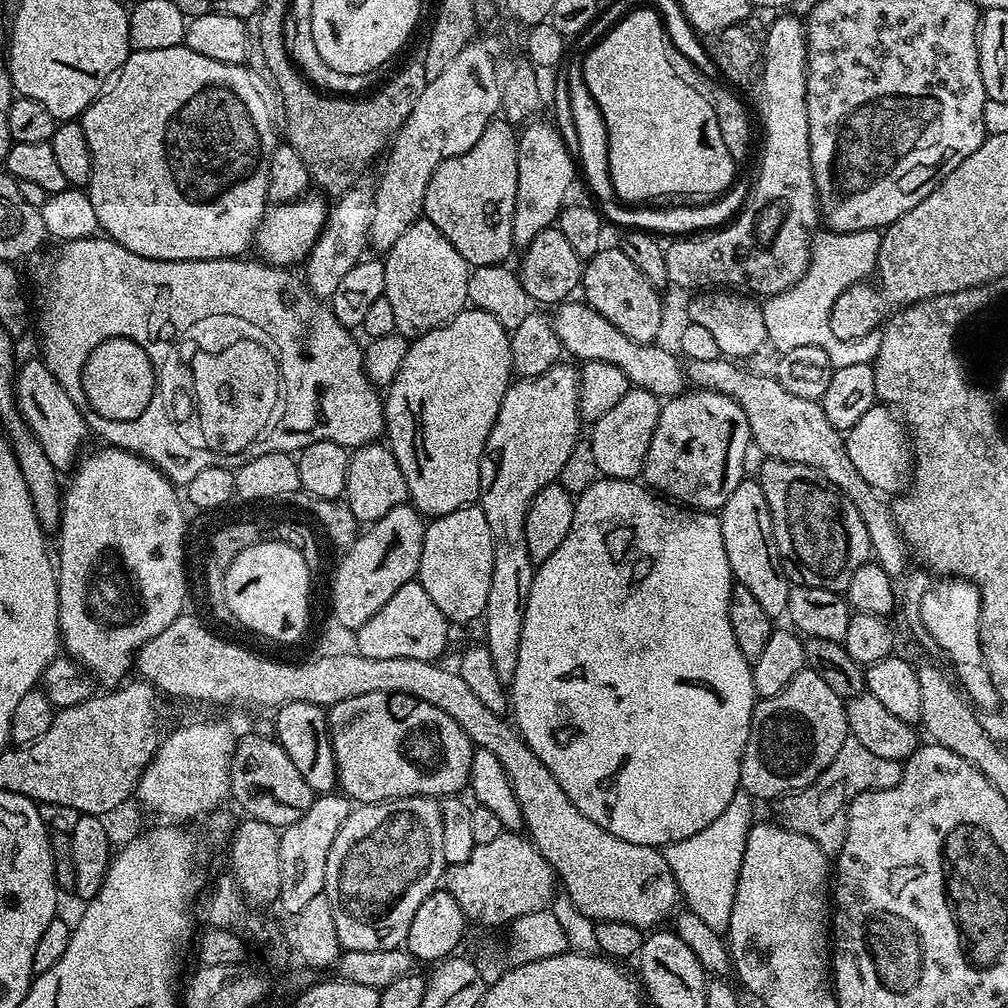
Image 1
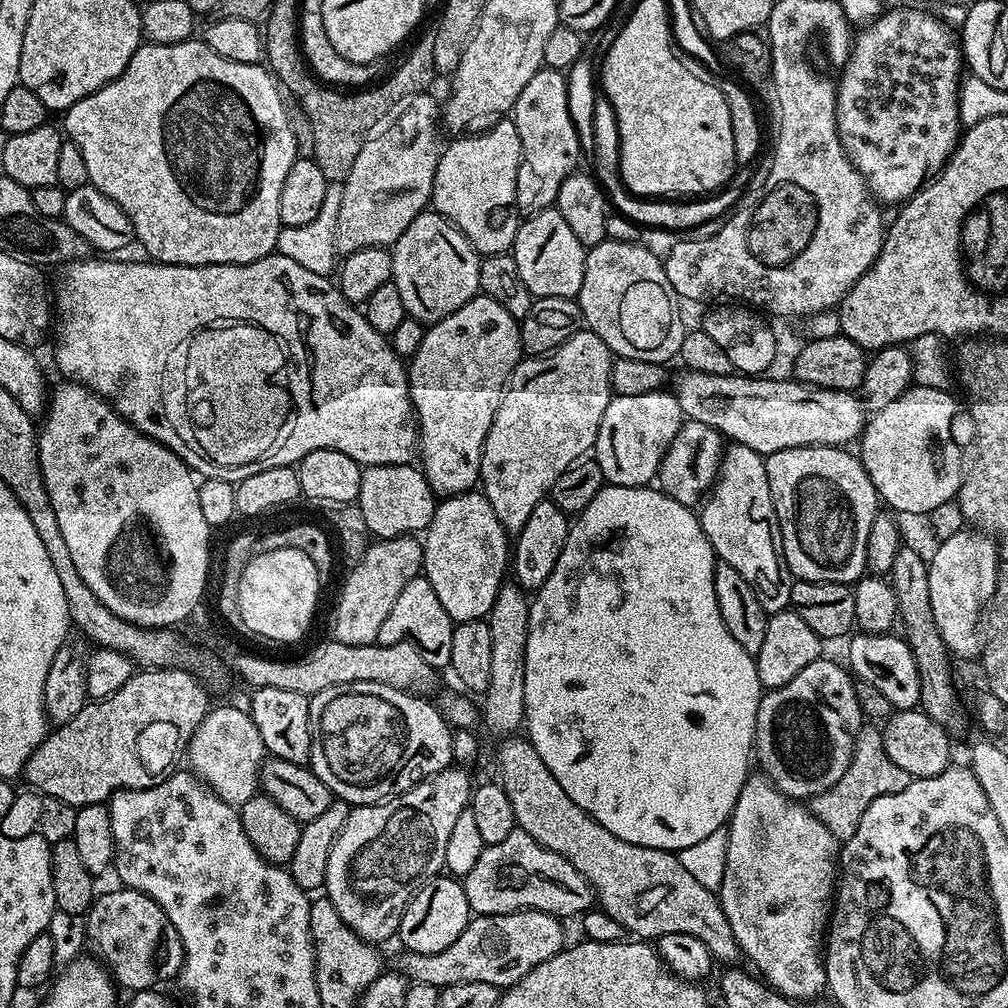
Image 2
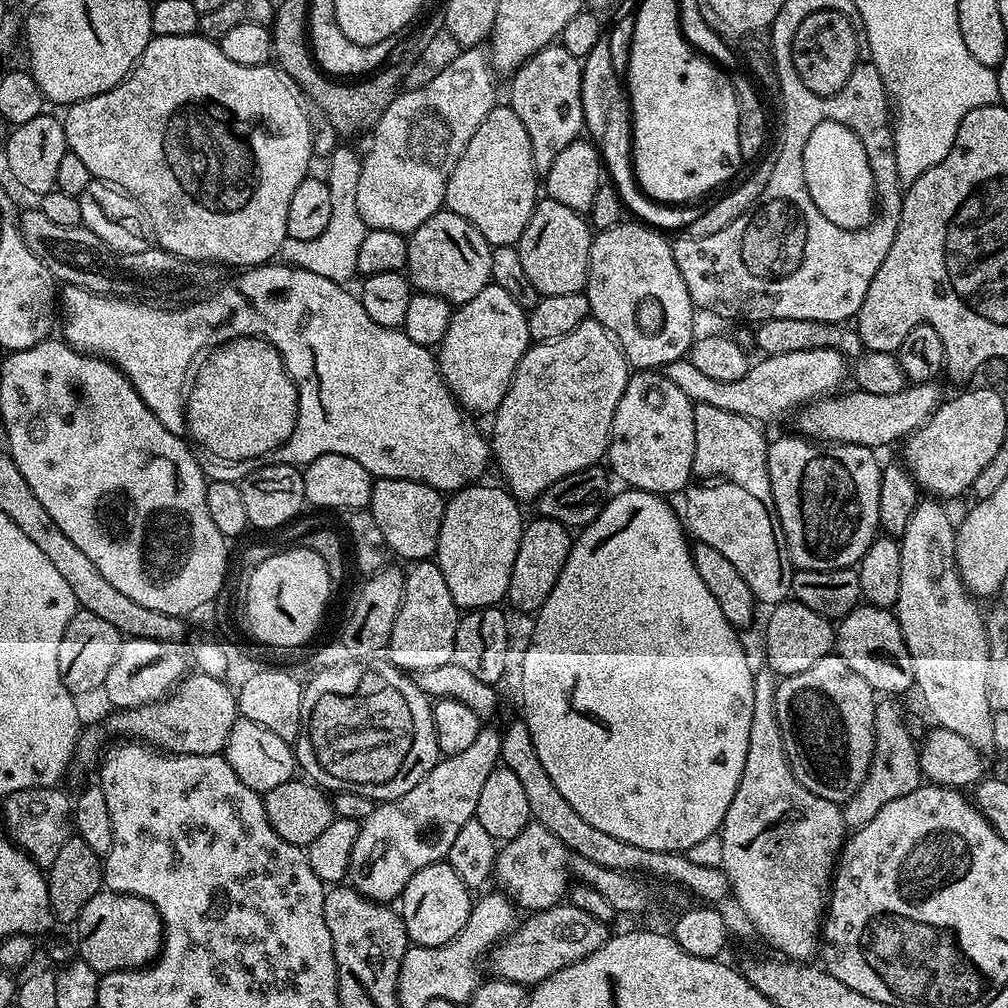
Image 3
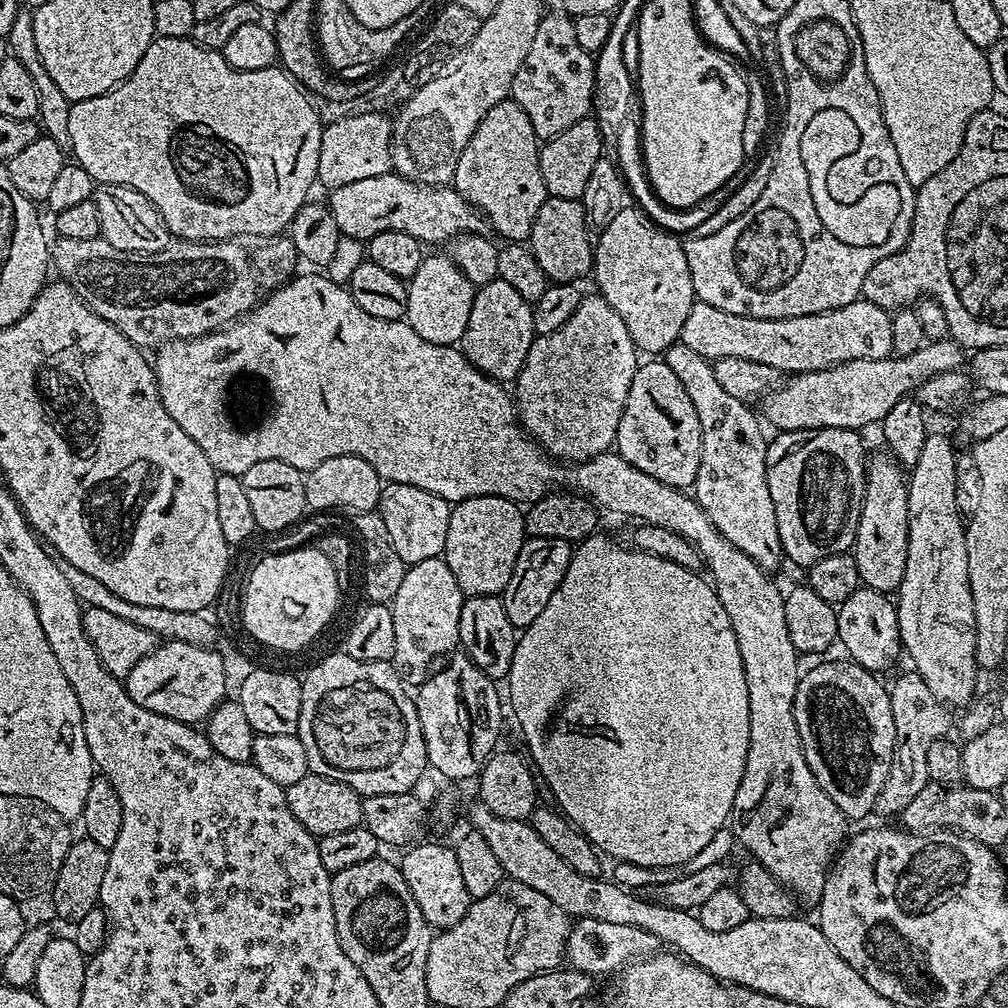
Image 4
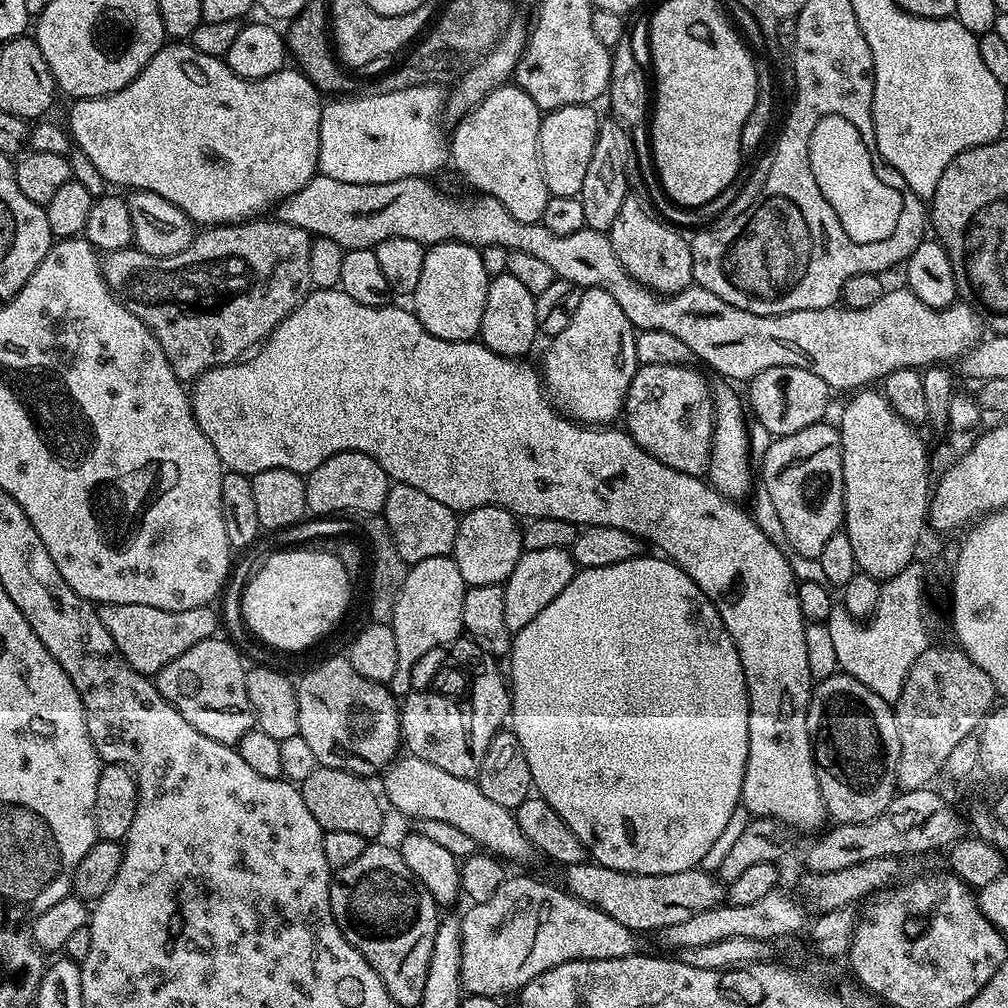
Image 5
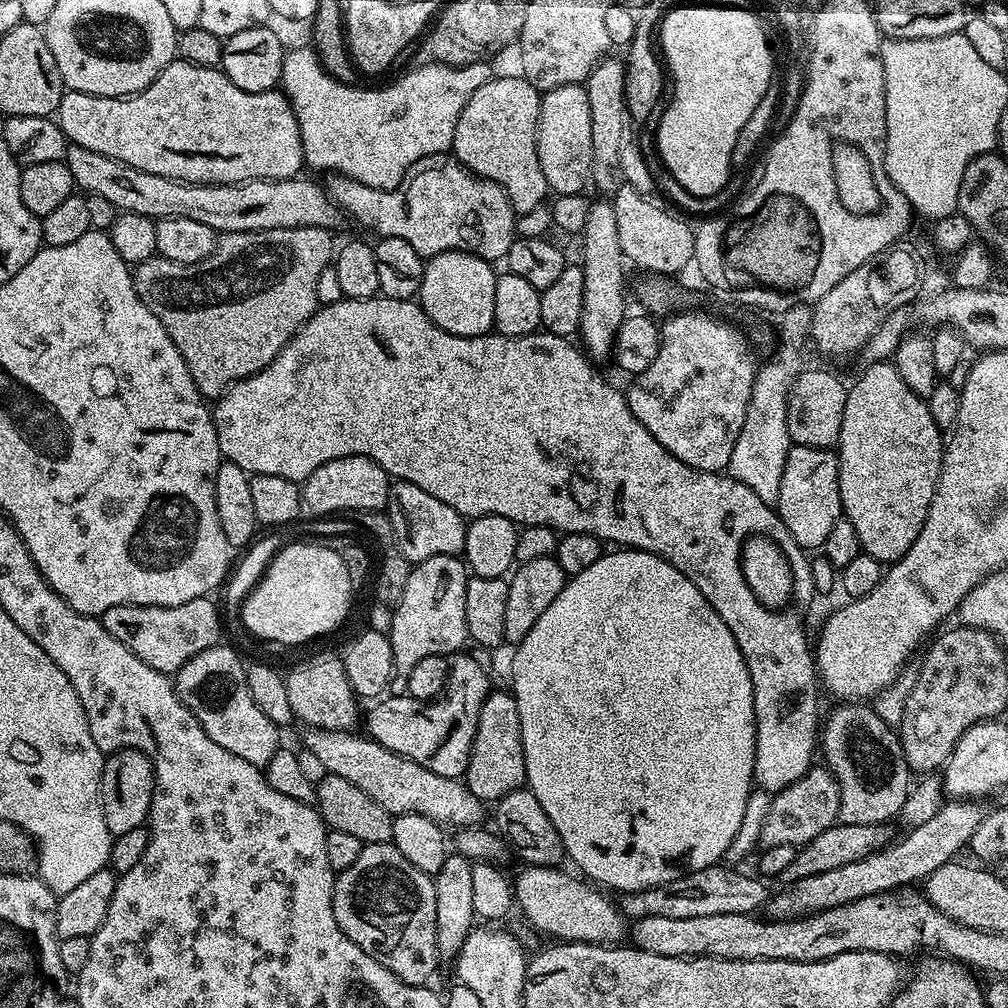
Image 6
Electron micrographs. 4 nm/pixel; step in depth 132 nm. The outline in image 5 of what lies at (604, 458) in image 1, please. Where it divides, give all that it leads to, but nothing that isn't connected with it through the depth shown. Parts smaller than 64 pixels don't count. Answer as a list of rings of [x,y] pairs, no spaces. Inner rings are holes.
[[[645,364],[637,367],[628,387],[628,396],[624,399],[622,421],[630,439],[646,456],[658,458],[658,462],[682,474],[703,477],[708,471],[712,449],[712,388],[699,372],[701,369],[692,367],[688,364]]]

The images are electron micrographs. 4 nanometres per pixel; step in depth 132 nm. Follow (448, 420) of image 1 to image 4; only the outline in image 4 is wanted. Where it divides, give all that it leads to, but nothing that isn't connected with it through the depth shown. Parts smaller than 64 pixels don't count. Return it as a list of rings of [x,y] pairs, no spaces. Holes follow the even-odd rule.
[[[497,278],[477,287],[474,306],[470,306],[470,322],[466,322],[466,334],[458,348],[471,367],[492,377],[493,381],[512,382],[522,370],[535,336],[532,305]]]

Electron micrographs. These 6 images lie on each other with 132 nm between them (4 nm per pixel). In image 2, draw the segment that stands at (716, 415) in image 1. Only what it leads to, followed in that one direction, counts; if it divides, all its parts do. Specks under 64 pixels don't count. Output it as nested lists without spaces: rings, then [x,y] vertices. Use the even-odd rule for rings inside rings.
[[[693,420],[681,424],[674,442],[670,442],[670,450],[662,460],[659,487],[678,502],[689,506],[699,505],[706,494],[712,491],[712,485],[720,475],[720,462],[724,459],[725,447],[725,437],[718,430]]]

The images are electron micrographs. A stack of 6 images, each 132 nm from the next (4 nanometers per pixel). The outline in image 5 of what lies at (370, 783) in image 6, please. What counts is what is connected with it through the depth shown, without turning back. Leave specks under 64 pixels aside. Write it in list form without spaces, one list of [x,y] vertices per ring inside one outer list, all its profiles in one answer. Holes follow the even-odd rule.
[[[411,754],[393,760],[382,779],[383,799],[389,805],[392,803],[402,815],[412,816],[416,820],[447,822],[457,830],[464,831],[469,838],[474,838],[476,845],[483,851],[500,858],[509,856],[512,860],[528,860],[534,856],[532,843],[526,834],[522,834],[522,830],[518,830],[515,811],[506,806],[498,806],[498,802],[486,798],[476,780],[454,778],[454,774],[446,774],[446,770]]]

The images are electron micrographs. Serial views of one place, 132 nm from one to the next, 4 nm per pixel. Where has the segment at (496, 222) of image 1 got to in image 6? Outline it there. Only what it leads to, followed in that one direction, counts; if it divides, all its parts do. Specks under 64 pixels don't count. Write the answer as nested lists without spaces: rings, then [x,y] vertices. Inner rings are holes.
[[[523,75],[499,76],[488,80],[486,86],[478,86],[478,90],[474,90],[474,98],[466,102],[466,110],[462,110],[454,130],[451,151],[456,152],[455,159],[464,167],[482,179],[497,184],[508,195],[513,210],[517,214],[524,214],[534,211],[543,202],[544,196],[549,195],[546,178],[542,178],[542,166],[538,166],[536,149],[536,123],[540,113],[541,93]]]

